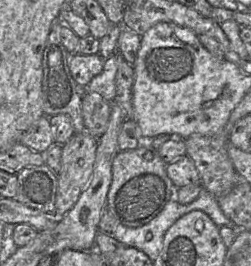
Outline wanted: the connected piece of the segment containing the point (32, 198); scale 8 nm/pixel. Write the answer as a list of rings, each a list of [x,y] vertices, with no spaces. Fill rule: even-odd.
[[[49,166],[25,167],[17,179],[16,200],[36,210],[56,214],[57,174]]]

